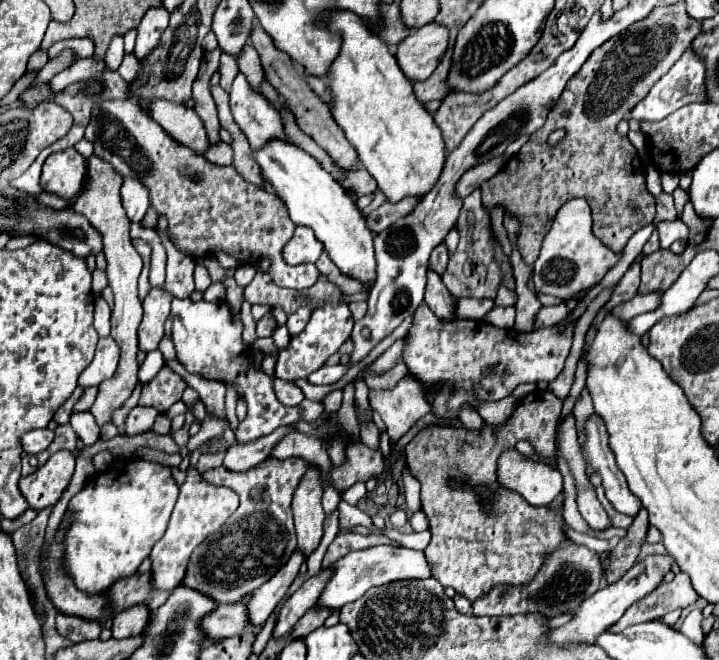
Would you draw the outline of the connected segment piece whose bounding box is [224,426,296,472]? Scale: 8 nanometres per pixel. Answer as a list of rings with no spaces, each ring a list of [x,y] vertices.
[[[280,426],[278,430],[274,430],[268,436],[256,438],[248,444],[234,444],[228,448],[226,458],[224,458],[224,466],[228,470],[250,470],[252,466],[256,466],[258,462],[266,460],[270,456],[270,452],[274,450],[274,446],[290,432],[296,432],[294,426]]]

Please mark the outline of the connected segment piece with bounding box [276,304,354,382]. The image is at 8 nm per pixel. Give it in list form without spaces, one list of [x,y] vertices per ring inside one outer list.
[[[346,304],[336,306],[336,308],[326,306],[322,310],[314,310],[306,330],[300,336],[292,338],[292,342],[286,350],[280,350],[278,362],[276,362],[276,376],[282,380],[288,380],[288,382],[298,380],[298,378],[306,378],[308,374],[318,370],[340,348],[340,344],[346,338],[350,338],[352,326],[354,326],[354,320],[352,320],[352,314]]]

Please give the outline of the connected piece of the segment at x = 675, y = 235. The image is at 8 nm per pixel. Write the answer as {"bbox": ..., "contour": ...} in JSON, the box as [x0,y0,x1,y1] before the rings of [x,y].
{"bbox":[658,220,688,248],"contour":[[[662,220],[658,222],[658,232],[660,232],[660,246],[668,248],[672,242],[688,238],[688,226],[678,224],[678,220]]]}

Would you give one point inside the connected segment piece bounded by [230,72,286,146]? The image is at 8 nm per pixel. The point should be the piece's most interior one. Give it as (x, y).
(257, 118)

